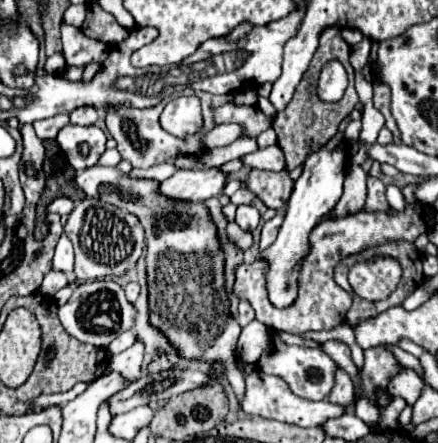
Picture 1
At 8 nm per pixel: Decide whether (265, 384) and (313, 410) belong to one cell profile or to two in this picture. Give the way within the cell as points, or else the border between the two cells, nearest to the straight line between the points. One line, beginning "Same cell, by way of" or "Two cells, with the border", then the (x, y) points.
Same cell, by way of (289, 402)

